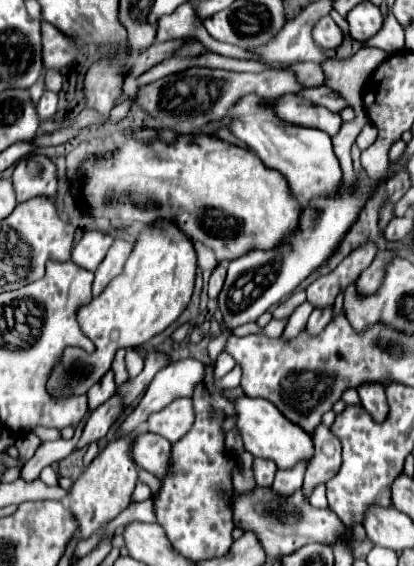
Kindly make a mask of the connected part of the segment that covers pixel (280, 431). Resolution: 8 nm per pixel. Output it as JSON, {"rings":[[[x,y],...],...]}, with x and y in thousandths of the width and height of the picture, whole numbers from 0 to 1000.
{"rings":[[[507,686],[507,693],[517,696],[517,721],[541,724],[551,735],[575,731],[575,756],[580,756],[585,774],[589,774],[589,792],[609,806],[643,809],[643,813],[667,816],[667,823],[676,830],[691,830],[700,823],[715,823],[729,813],[749,816],[749,809],[758,809],[758,781],[754,781],[754,770],[739,767],[739,760],[729,760],[720,749],[700,746],[652,707],[585,700],[565,714],[556,714],[527,689]]]}

